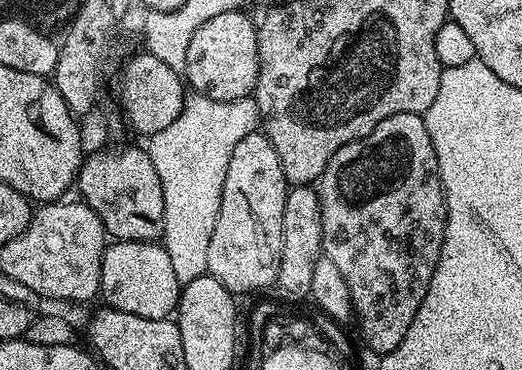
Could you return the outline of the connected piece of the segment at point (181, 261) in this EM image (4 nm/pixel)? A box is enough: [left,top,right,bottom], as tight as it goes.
[148,95,260,286]

